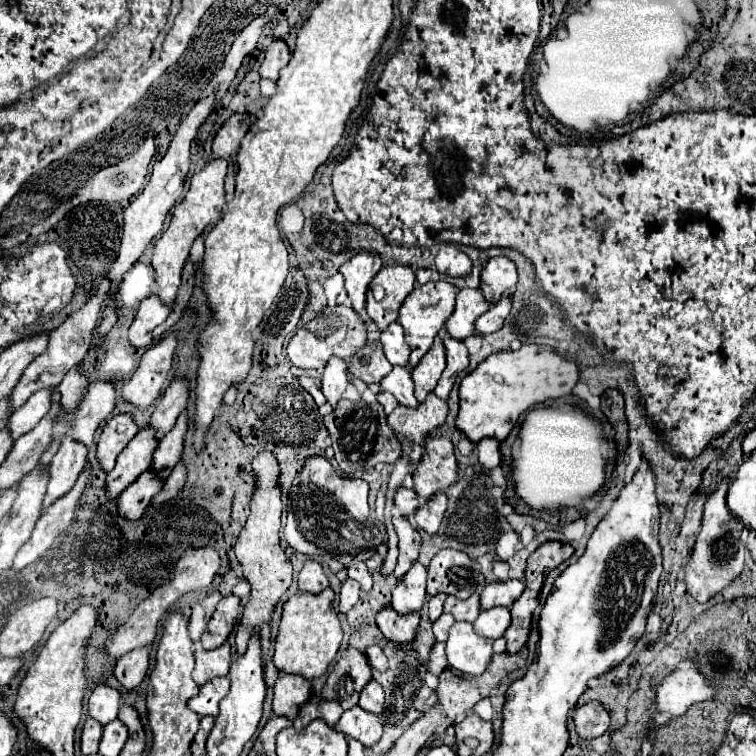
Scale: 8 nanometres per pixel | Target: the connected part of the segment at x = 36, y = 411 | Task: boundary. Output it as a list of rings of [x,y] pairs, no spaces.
[[[52,388],[36,392],[26,404],[22,404],[10,418],[8,428],[12,432],[12,438],[18,438],[26,432],[30,432],[50,410],[52,406]]]

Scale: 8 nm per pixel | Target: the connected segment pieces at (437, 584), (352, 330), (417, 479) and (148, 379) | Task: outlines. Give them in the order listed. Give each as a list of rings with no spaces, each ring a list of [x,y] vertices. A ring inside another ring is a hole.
[[[440,550],[428,566],[428,594],[436,596],[438,592],[454,594],[458,598],[468,598],[484,584],[480,572],[474,570],[474,560],[458,550]]]
[[[334,306],[326,308],[314,320],[298,328],[298,332],[288,342],[288,358],[298,368],[322,372],[324,364],[328,364],[332,356],[340,356],[348,364],[348,360],[352,360],[352,356],[356,354],[356,348],[362,348],[364,342],[366,342],[366,326],[362,318],[348,306]]]
[[[428,438],[426,454],[414,472],[414,490],[424,502],[436,492],[446,492],[458,480],[458,462],[454,456],[454,446],[448,438]]]
[[[166,334],[164,338],[158,340],[158,344],[152,344],[150,350],[142,356],[138,370],[122,386],[120,390],[122,398],[140,408],[150,406],[160,396],[168,380],[172,368],[172,354],[176,346],[178,334]]]

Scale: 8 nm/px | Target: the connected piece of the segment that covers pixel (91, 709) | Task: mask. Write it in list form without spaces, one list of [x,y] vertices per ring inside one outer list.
[[[100,684],[94,688],[90,700],[88,700],[88,714],[92,718],[96,718],[102,724],[112,722],[118,716],[118,708],[120,708],[120,692]]]

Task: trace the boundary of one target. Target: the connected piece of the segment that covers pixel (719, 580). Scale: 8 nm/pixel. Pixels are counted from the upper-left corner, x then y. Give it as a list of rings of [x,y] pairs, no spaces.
[[[728,482],[720,484],[718,490],[712,492],[708,502],[704,504],[704,518],[702,518],[702,530],[696,536],[696,546],[690,556],[690,560],[684,566],[684,578],[680,580],[686,588],[686,592],[696,600],[696,602],[708,602],[712,596],[716,596],[722,588],[726,588],[738,574],[742,574],[744,568],[744,556],[746,556],[746,546],[740,540],[742,524],[734,520],[728,512],[726,506],[726,488]]]

